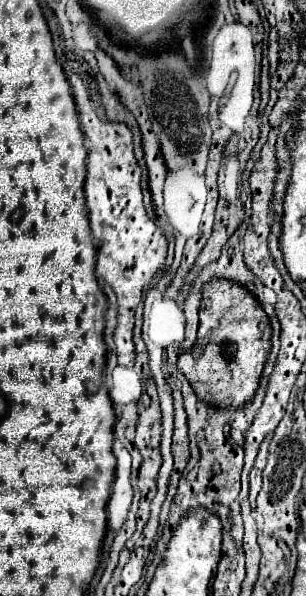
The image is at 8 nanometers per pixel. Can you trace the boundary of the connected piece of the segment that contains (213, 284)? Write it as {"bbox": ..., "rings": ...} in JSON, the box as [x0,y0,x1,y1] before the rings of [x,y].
{"bbox":[178,278,270,408],"rings":[[[212,278],[202,288],[196,342],[190,352],[178,354],[178,368],[188,376],[192,388],[216,408],[238,408],[252,400],[268,354],[270,322],[256,296],[232,280]]]}

